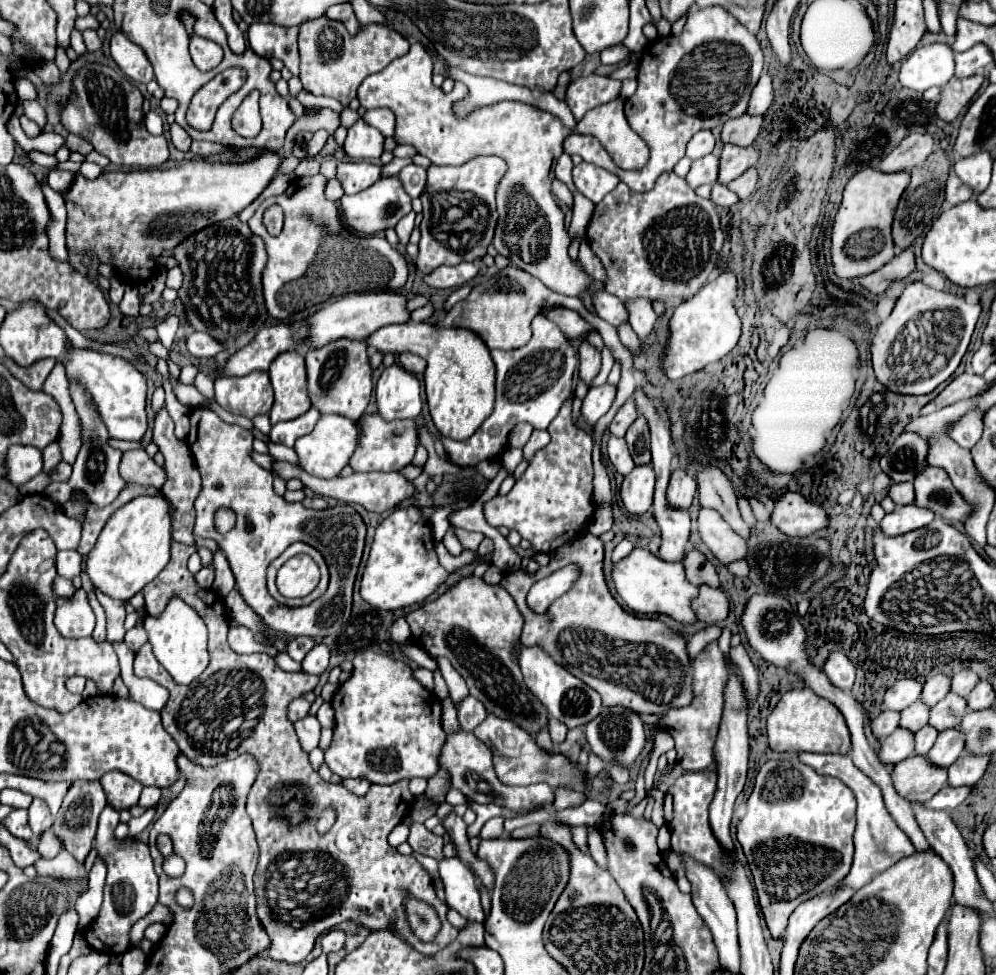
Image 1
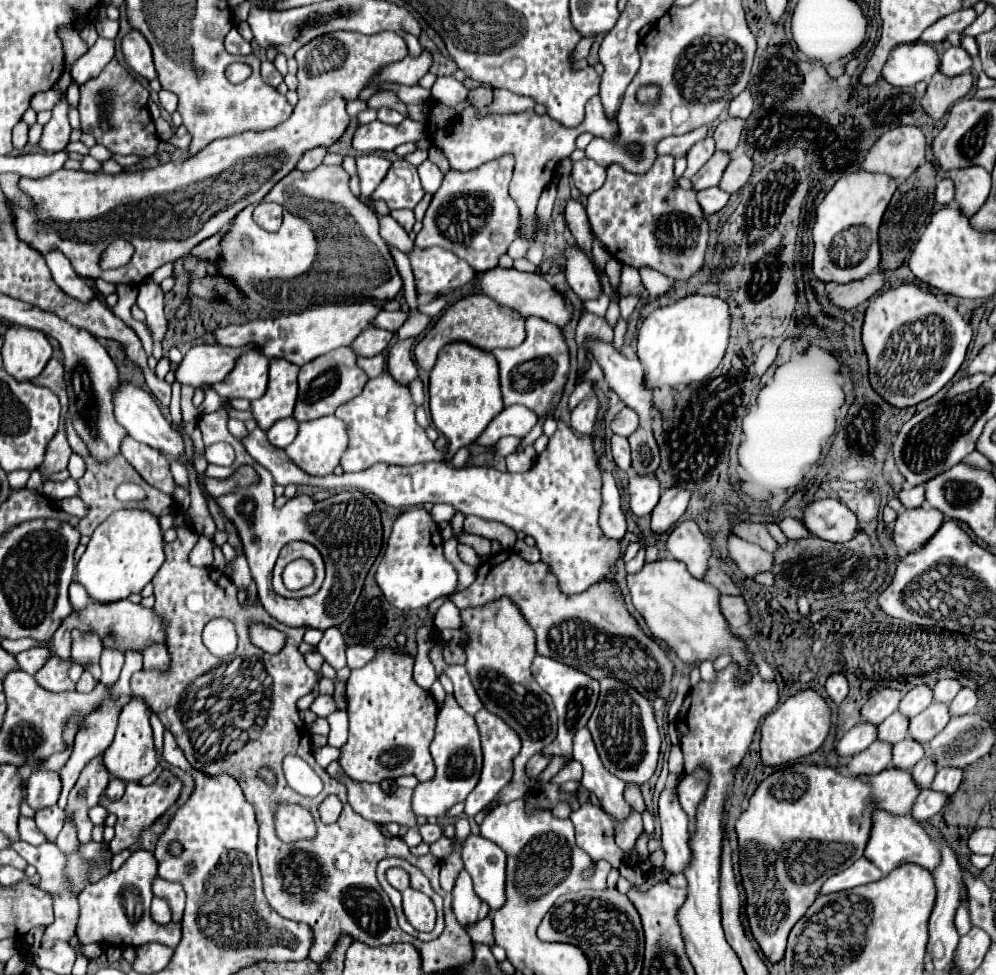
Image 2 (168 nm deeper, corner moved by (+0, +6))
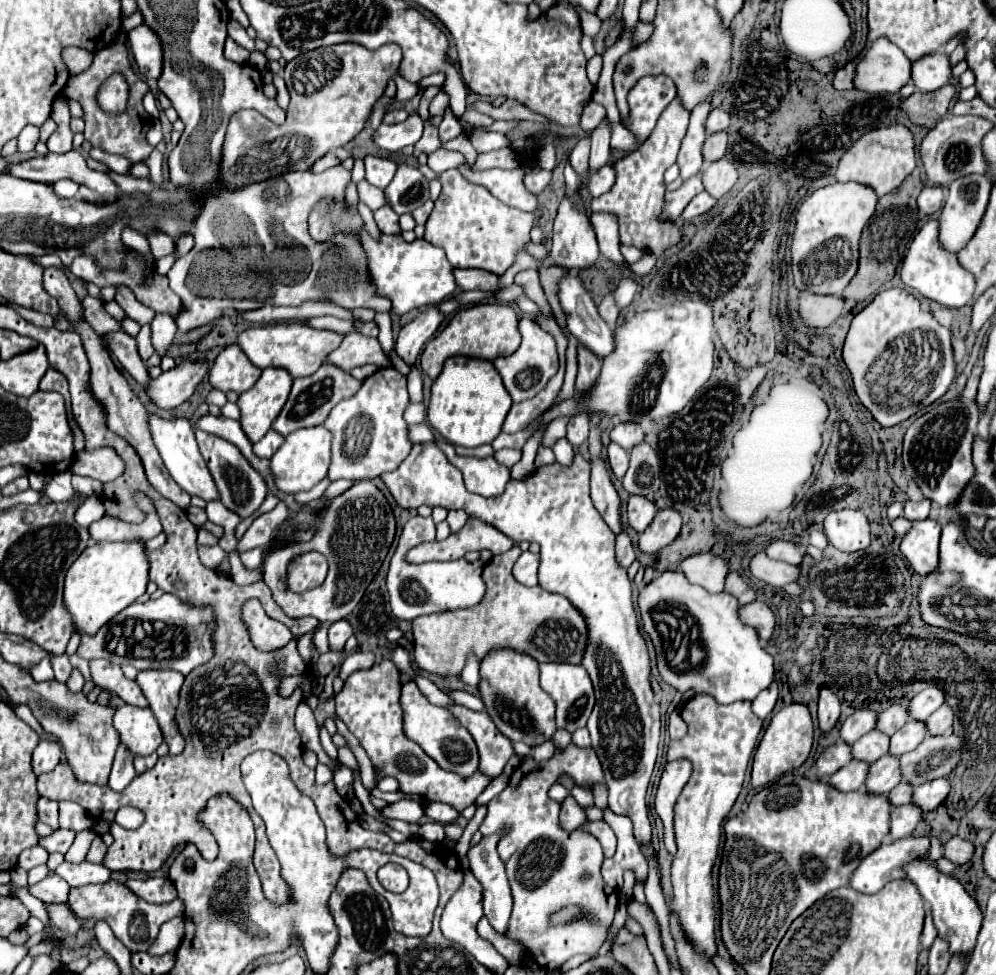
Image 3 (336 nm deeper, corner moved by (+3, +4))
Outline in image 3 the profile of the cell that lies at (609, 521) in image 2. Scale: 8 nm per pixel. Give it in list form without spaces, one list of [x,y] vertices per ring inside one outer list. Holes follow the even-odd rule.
[[[620,533],[616,537],[616,561],[620,563],[620,567],[628,569],[634,561],[634,549],[632,549],[632,543],[630,543],[630,537],[626,533]]]

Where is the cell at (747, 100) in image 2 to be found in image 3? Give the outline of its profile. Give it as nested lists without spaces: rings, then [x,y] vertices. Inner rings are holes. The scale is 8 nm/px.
[[[716,107],[710,111],[708,119],[706,119],[706,133],[712,135],[712,133],[718,133],[718,131],[724,131],[730,123],[730,115],[728,111],[724,111],[722,107]]]

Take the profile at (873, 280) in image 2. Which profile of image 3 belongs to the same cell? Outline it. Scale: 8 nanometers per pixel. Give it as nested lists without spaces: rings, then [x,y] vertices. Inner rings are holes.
[[[800,293],[798,295],[798,313],[806,327],[824,329],[832,325],[842,315],[842,297],[836,295],[812,295],[812,293]]]

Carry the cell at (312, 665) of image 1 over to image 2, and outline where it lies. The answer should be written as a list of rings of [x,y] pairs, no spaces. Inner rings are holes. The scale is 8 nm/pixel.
[[[331,627],[323,633],[323,639],[317,643],[317,651],[323,655],[323,659],[333,667],[341,669],[347,666],[345,658],[345,645],[343,645],[343,635],[339,629]]]

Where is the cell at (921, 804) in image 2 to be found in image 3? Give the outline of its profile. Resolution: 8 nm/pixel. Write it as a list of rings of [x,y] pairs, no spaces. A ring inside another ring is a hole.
[[[912,803],[904,807],[894,807],[890,811],[890,839],[896,841],[910,837],[920,819],[922,819],[922,811],[918,807],[912,807]]]

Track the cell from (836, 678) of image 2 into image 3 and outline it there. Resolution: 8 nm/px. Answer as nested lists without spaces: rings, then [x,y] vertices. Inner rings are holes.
[[[830,689],[820,691],[820,701],[818,701],[818,727],[822,733],[828,733],[840,717],[840,701]]]

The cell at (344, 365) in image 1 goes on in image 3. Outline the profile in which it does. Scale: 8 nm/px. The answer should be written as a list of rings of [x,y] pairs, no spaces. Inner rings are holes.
[[[324,363],[314,375],[310,375],[308,379],[294,379],[290,397],[284,405],[284,409],[280,411],[280,415],[276,417],[276,421],[272,423],[272,429],[278,431],[280,435],[290,435],[296,429],[304,429],[304,427],[316,427],[322,425],[324,419],[328,417],[328,413],[332,411],[332,407],[348,397],[352,397],[358,389],[360,389],[360,381],[354,379],[350,373],[340,371],[338,367],[332,367],[330,363]]]

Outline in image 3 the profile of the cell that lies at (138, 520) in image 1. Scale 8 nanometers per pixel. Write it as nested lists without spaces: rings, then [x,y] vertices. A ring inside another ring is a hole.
[[[98,541],[94,549],[84,549],[84,553],[68,569],[64,585],[64,605],[72,615],[74,631],[96,635],[102,625],[106,625],[114,615],[144,595],[148,583],[148,567],[150,565],[144,553],[144,543],[140,541]]]

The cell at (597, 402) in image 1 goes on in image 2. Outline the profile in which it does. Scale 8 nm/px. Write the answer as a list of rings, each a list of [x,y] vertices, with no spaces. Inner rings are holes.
[[[595,395],[585,397],[571,413],[573,431],[577,431],[579,435],[591,435],[597,413],[599,413],[599,399]]]

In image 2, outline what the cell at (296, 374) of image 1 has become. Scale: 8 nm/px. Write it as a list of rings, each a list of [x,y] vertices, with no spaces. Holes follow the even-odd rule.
[[[281,357],[269,359],[267,393],[259,401],[251,403],[251,413],[263,431],[267,431],[275,421],[293,415],[297,401],[297,375],[299,367],[291,365],[291,361]]]

